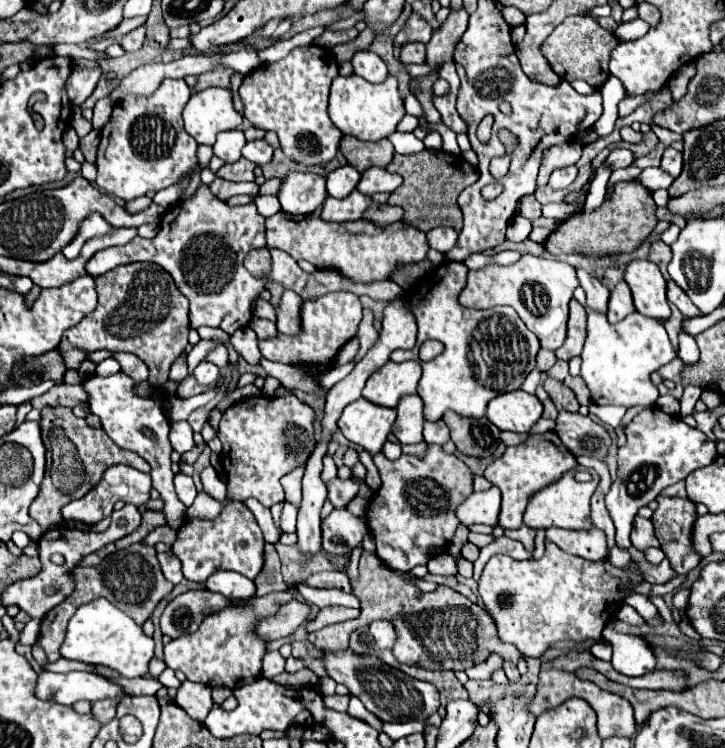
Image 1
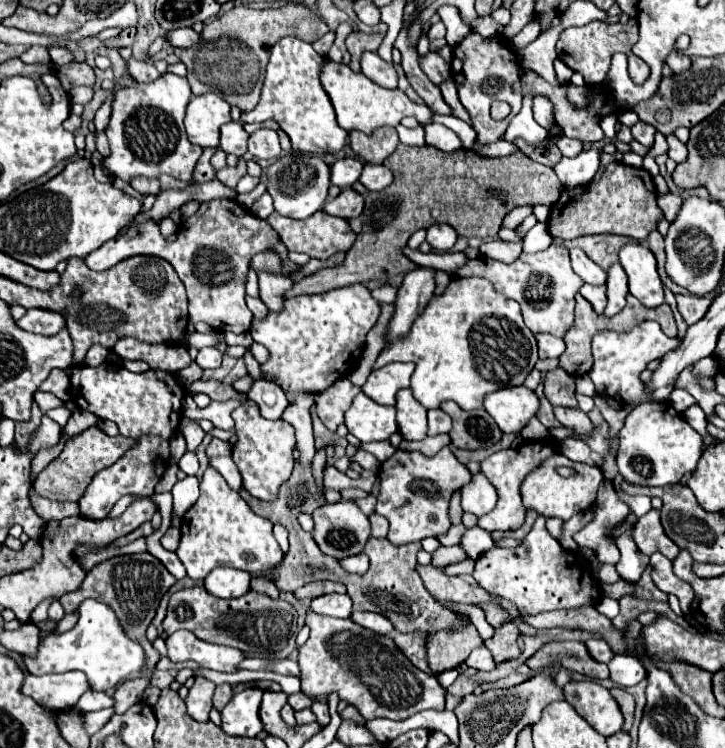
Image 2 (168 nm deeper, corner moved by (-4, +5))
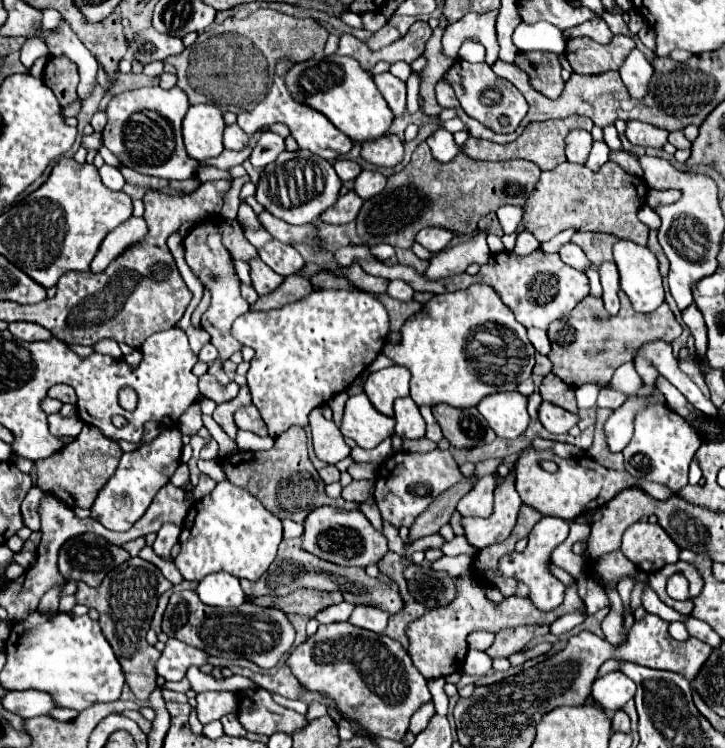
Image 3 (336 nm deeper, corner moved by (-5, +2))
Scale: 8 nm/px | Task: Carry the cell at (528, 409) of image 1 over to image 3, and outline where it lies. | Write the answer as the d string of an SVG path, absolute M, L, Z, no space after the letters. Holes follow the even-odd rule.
M497 392L483 398L477 410L499 438L517 438L529 424L527 396L521 392Z

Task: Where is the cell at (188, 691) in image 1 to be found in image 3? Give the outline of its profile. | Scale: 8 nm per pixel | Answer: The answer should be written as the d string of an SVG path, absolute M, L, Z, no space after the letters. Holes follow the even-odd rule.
M199 692L197 694L197 716L201 724L219 720L221 716L237 710L237 698L231 692Z

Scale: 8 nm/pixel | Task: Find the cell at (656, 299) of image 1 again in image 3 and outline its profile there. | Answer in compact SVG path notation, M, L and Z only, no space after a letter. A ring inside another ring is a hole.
M619 240L613 246L613 256L615 256L615 264L621 274L621 290L629 296L629 300L637 312L653 312L659 304L665 302L663 282L661 282L661 274L659 274L659 262L649 248L629 242L629 240Z

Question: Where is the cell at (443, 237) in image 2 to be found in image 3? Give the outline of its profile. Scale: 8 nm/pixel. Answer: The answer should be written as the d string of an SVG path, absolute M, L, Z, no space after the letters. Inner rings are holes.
M423 228L419 234L417 234L417 242L421 246L425 246L429 252L437 254L441 250L445 250L449 246L453 238L453 232L445 230L445 228Z

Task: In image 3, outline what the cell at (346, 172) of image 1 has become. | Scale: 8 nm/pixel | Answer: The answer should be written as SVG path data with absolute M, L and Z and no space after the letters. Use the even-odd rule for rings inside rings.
M337 160L333 166L335 166L337 176L339 176L343 182L355 180L355 178L359 176L359 172L361 172L361 166L359 166L357 162L351 162L351 160Z

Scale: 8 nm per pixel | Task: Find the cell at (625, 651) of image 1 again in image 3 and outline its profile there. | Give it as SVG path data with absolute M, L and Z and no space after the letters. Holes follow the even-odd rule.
M615 670L593 682L591 698L597 704L601 704L605 710L615 712L623 708L623 704L635 696L635 690L637 690L635 682L627 678L621 670Z

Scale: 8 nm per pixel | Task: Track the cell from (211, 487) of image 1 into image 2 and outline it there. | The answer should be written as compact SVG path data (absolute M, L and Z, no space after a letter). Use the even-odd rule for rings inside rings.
M208 467L200 481L200 499L184 515L178 559L184 563L190 579L204 579L214 567L226 565L248 573L260 573L282 561L282 549L272 535L272 521L256 515L248 503L230 489L224 477Z

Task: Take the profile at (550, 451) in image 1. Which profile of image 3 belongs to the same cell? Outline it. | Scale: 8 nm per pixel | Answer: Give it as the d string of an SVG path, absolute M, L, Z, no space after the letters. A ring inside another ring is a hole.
M511 470L495 486L495 508L491 518L463 518L461 524L467 540L479 550L489 544L503 542L515 528L521 506L523 502L515 490L515 470Z

